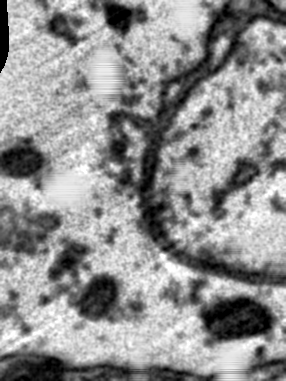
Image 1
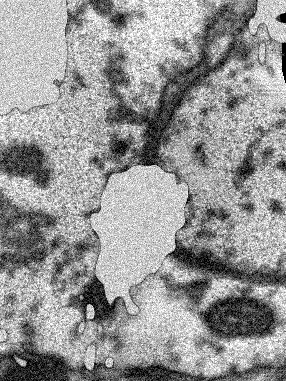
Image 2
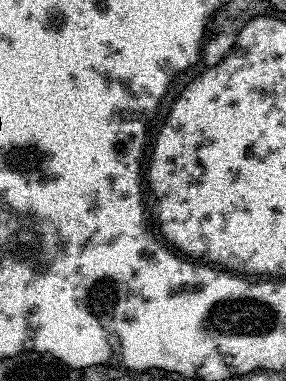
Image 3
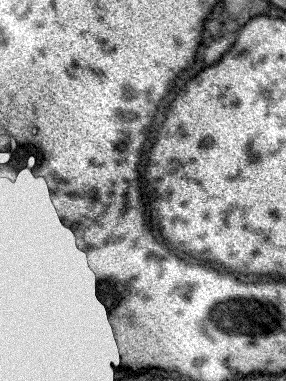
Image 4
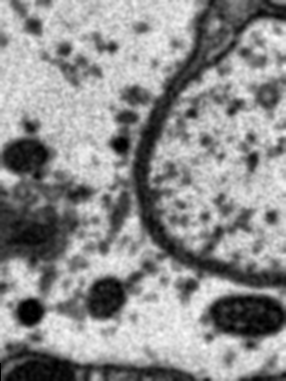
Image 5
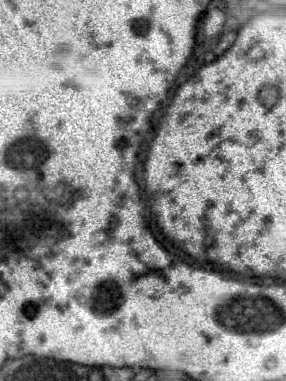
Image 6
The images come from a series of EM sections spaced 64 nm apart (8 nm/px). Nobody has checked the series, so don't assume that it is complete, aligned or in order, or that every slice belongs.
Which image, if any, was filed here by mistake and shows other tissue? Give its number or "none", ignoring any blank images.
none

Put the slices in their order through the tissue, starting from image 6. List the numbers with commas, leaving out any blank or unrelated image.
6, 5, 4, 3, 2, 1

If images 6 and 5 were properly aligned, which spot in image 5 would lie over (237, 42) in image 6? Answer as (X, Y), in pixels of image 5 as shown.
(237, 42)

